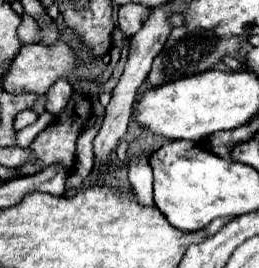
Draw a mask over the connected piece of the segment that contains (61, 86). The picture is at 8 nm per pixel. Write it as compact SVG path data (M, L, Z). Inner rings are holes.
M65 78L57 80L57 84L53 84L53 88L45 94L47 96L47 112L51 112L53 116L59 116L61 110L65 108L65 104L69 102L71 94L73 94L73 86Z

